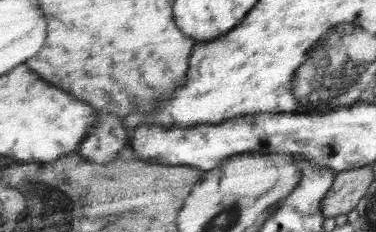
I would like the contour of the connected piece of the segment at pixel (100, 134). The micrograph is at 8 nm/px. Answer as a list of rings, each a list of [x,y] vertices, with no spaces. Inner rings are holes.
[[[104,115],[100,125],[86,135],[80,153],[88,161],[104,165],[116,159],[126,149],[130,149],[130,133],[124,131],[118,117]]]

